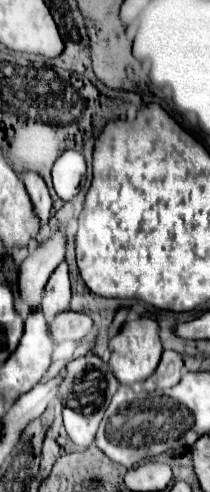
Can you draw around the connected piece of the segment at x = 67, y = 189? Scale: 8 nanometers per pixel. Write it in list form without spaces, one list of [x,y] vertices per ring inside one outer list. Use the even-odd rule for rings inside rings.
[[[66,150],[52,168],[54,190],[64,202],[76,196],[86,180],[86,162],[78,150]]]

